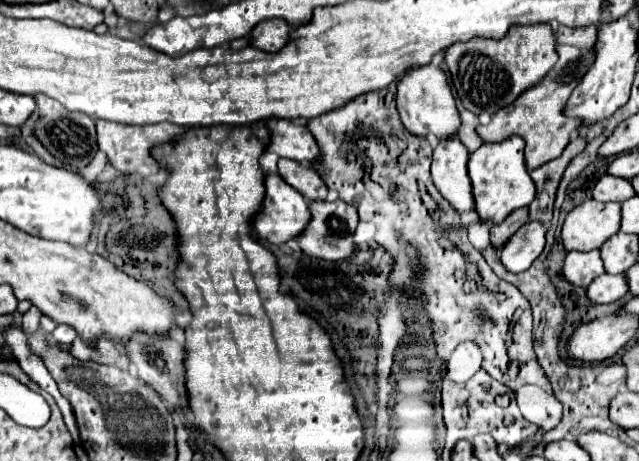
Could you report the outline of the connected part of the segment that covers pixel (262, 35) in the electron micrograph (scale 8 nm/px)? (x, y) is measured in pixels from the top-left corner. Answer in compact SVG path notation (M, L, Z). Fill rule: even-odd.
M282 18L264 20L252 30L250 44L264 52L282 50L290 42L290 32L292 32L292 28Z

